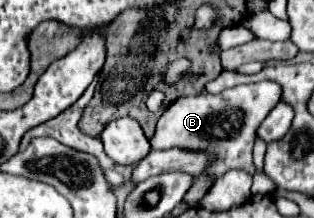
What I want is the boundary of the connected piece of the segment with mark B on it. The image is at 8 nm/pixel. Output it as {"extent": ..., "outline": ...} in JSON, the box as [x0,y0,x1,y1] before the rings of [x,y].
{"extent":[151,80,283,176],"outline":[[[263,80],[247,86],[235,86],[215,96],[203,92],[199,96],[179,98],[161,114],[155,136],[151,138],[151,146],[155,150],[179,146],[179,148],[205,150],[217,154],[217,160],[207,168],[207,172],[215,176],[221,176],[231,168],[241,168],[255,174],[255,166],[251,158],[253,138],[259,124],[281,100],[281,94],[283,92],[277,82]]]}

